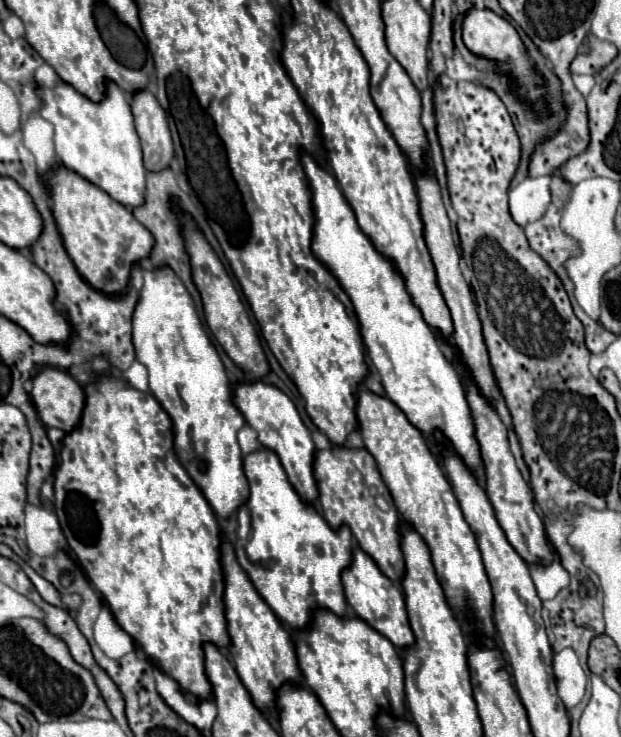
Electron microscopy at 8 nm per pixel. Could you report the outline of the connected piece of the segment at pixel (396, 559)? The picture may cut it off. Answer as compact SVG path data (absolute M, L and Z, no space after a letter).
M334 446L326 452L316 452L314 476L320 490L320 510L332 530L348 526L360 546L392 582L404 580L404 556L400 548L400 514L392 502L392 496L382 482L378 466L368 450L352 450Z

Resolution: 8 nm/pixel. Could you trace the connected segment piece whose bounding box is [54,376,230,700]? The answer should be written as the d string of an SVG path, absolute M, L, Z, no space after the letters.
M100 376L94 386L86 388L86 408L82 414L80 426L66 434L62 440L62 462L56 468L54 474L54 504L56 504L56 516L60 520L62 532L68 540L70 552L78 558L86 578L90 584L96 586L96 590L104 596L108 602L116 622L120 628L142 648L142 652L158 664L158 668L168 674L172 680L178 682L178 686L192 694L198 700L212 700L212 686L208 684L204 676L204 644L214 644L216 648L228 648L230 646L230 634L226 628L226 608L224 608L224 570L222 570L222 530L216 520L214 510L210 508L208 500L204 498L202 490L192 482L184 466L176 460L174 452L174 432L172 432L172 420L160 406L160 402L150 392L140 392L134 388L128 388L120 378L104 378Z

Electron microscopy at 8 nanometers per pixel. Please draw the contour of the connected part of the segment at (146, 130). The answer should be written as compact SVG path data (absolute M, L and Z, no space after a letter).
M148 90L136 92L136 96L130 98L130 104L142 142L146 170L160 172L164 168L170 168L170 162L174 158L174 146L164 108L160 108L158 100Z

